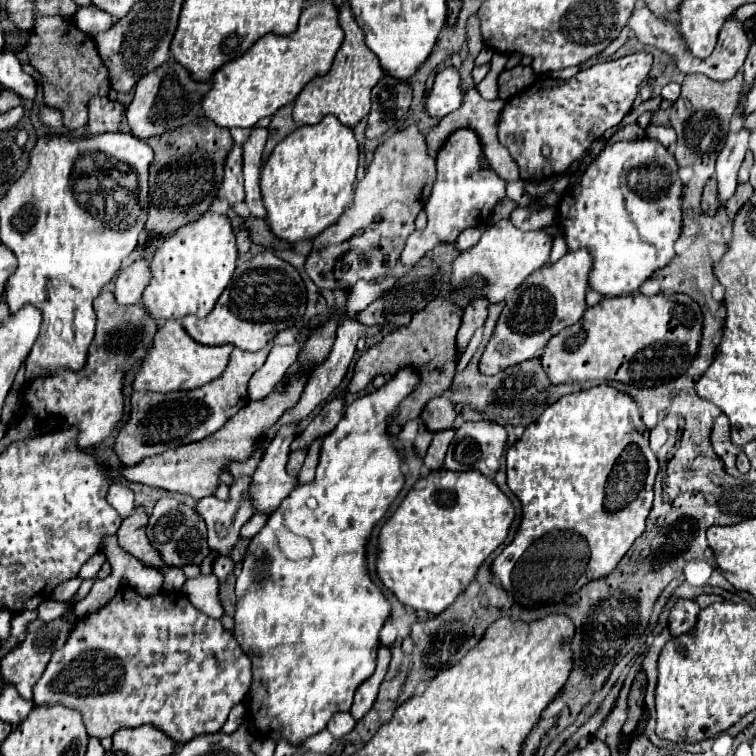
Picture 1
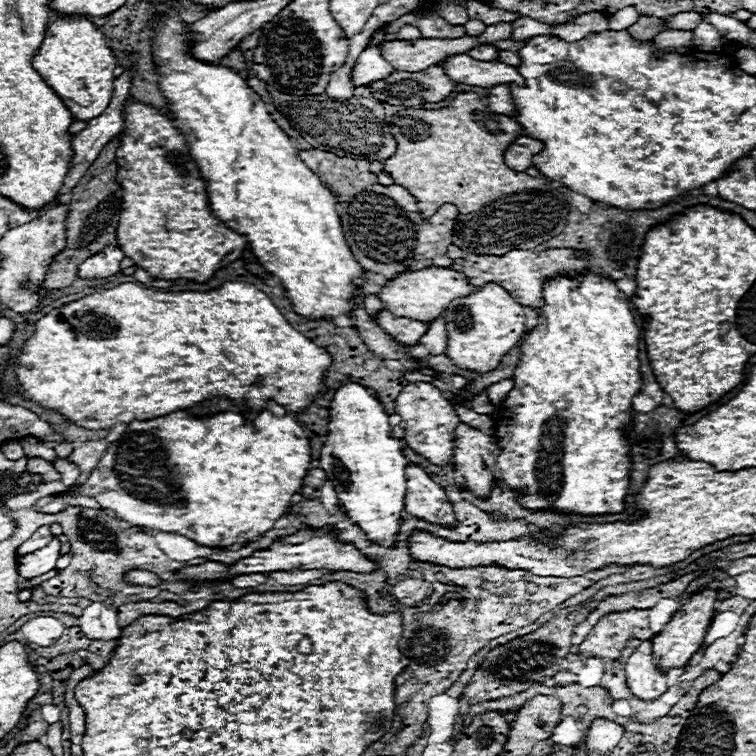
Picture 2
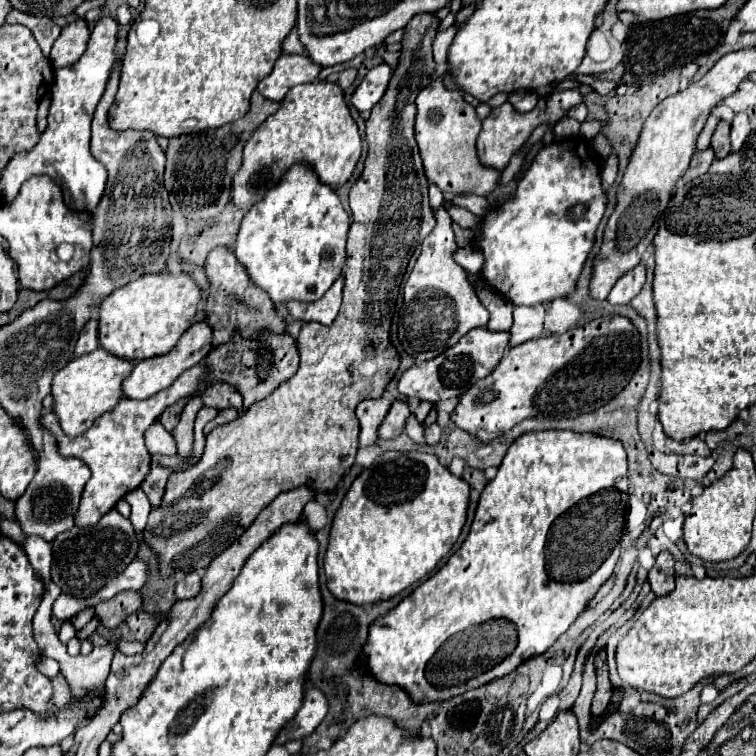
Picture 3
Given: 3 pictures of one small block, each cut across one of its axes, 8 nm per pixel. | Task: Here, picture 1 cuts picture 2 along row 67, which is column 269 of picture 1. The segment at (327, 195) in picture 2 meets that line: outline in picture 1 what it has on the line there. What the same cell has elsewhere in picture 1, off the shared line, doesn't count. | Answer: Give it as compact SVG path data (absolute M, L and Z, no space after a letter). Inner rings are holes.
M334 114L312 126L300 126L288 134L270 154L260 188L268 210L266 222L272 232L288 242L314 238L332 226L348 204L352 204L358 168L358 142L354 130L340 124Z

